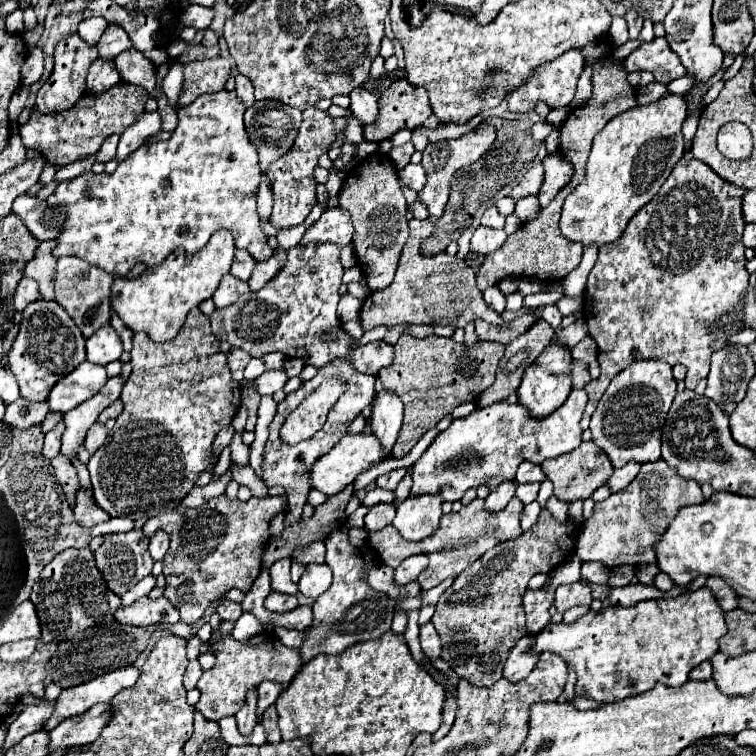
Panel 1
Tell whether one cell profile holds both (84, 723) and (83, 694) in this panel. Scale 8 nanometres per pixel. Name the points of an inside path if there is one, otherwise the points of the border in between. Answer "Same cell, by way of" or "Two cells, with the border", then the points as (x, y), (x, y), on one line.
Two cells, with the border (49, 731), (54, 730), (63, 720), (68, 720), (70, 717), (89, 711), (89, 708), (92, 708), (95, 704), (111, 701)

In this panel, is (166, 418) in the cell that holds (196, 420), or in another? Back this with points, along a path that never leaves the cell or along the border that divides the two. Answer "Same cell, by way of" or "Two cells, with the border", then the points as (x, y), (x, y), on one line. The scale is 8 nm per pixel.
Same cell, by way of (196, 413), (181, 413)

